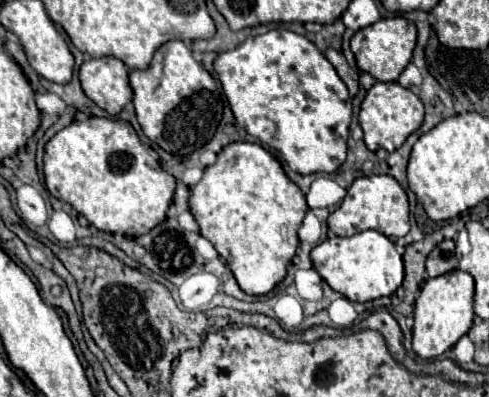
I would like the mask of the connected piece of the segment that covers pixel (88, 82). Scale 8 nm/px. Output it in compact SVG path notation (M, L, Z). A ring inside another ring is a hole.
M115 56L85 60L79 68L83 92L107 114L117 116L131 100L129 68Z

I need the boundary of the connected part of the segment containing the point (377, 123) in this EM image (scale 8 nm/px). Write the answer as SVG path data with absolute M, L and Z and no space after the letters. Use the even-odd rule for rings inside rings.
M375 82L371 90L367 92L363 104L361 104L361 114L359 114L359 124L365 132L363 140L365 146L375 152L377 148L383 148L387 152L397 150L411 132L415 132L421 122L423 122L423 104L417 94L409 92L407 88L399 86L397 82Z

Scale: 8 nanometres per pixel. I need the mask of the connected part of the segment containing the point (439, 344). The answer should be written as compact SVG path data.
M453 270L435 278L427 278L419 298L415 300L415 324L413 324L413 352L422 359L435 359L465 336L473 324L473 276L461 270Z

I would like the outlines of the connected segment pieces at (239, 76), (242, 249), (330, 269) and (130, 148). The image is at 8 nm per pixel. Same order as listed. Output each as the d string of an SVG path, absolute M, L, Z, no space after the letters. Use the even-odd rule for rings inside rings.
M275 28L259 36L249 36L237 48L221 52L213 62L213 70L219 76L219 82L223 86L223 92L229 100L237 124L253 138L275 148L295 172L331 174L345 162L351 124L349 92L343 80L337 76L335 68L329 64L329 60L305 36L283 28Z
M231 142L217 154L215 164L207 166L203 170L201 182L191 188L189 208L199 224L201 236L205 236L215 246L219 256L233 270L241 290L253 296L271 292L285 278L287 264L299 246L297 230L305 218L305 212L309 210L305 194L295 182L289 180L279 160L261 144L253 142Z
M365 230L357 232L349 238L333 236L325 242L317 244L311 250L311 262L319 276L339 294L347 296L353 302L369 302L381 296L391 296L403 282L405 268L399 252L395 250L393 242L377 232L377 230Z
M91 116L59 130L45 146L43 174L47 190L71 204L97 230L129 236L141 236L159 226L175 192L175 178L147 164L147 150L133 126L119 118Z

